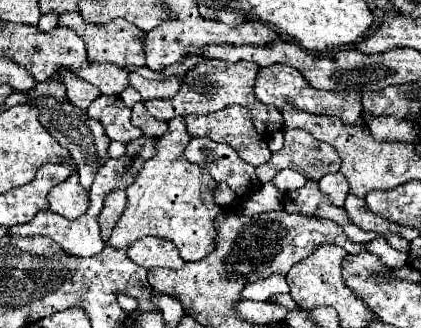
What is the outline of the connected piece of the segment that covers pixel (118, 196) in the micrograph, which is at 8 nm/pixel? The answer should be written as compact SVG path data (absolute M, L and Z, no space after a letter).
M112 191L106 201L104 201L104 209L100 213L100 219L98 223L102 225L102 231L104 231L104 237L108 241L114 225L118 223L122 211L124 211L124 205L126 205L126 193L124 191Z

